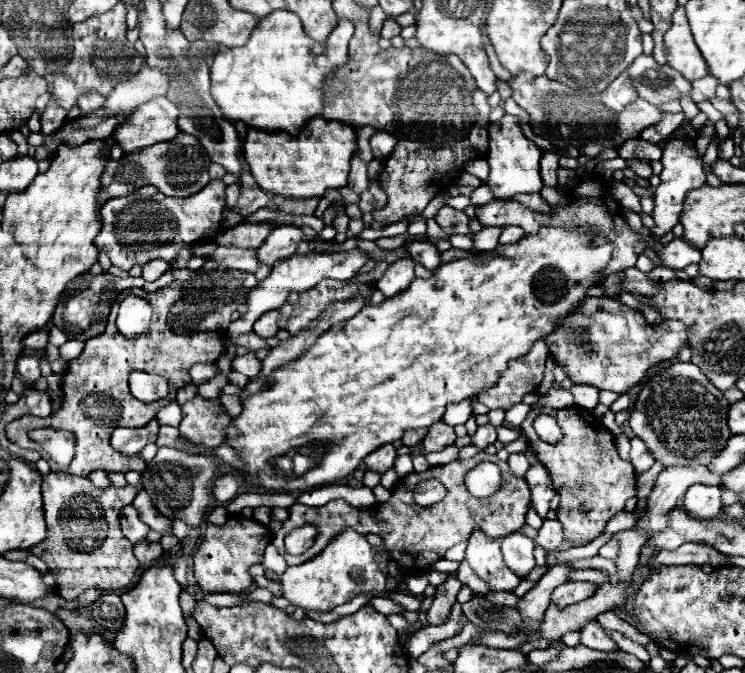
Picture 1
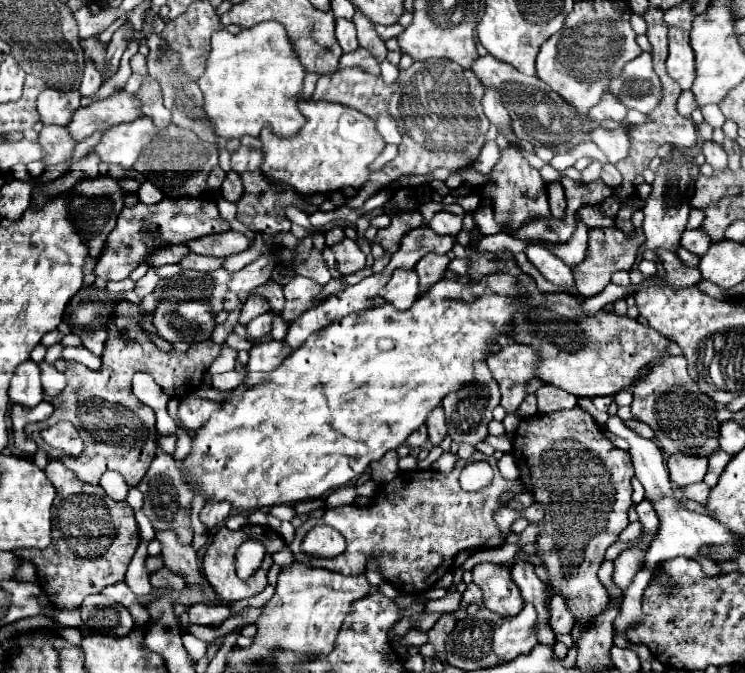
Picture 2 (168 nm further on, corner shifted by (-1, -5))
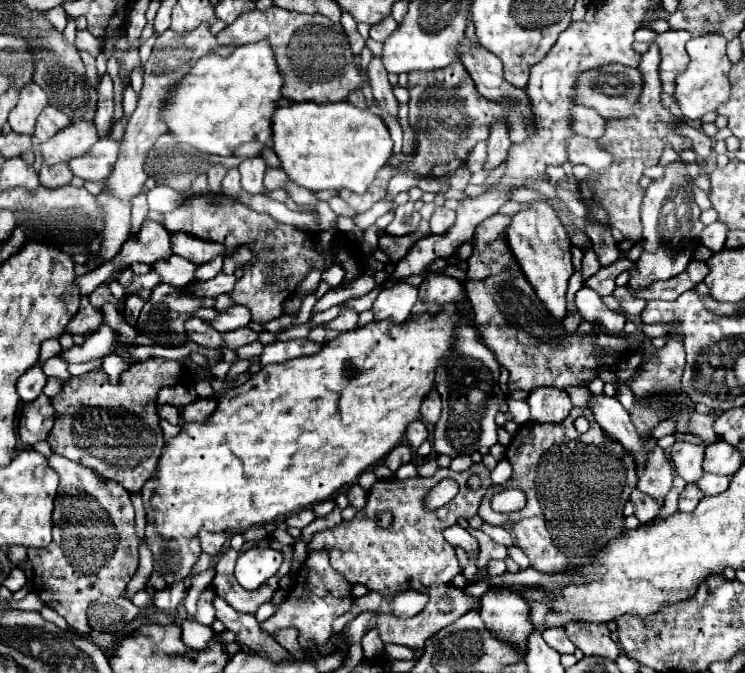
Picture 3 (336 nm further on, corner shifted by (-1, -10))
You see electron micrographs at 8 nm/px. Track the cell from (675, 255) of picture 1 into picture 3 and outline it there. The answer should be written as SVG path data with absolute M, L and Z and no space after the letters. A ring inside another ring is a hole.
M718 220L718 222L704 228L700 244L710 248L712 252L720 252L724 248L724 242L726 242L726 232L728 232L728 226Z

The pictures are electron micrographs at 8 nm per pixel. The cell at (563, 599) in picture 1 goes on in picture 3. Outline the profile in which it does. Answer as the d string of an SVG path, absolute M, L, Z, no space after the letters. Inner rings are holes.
M548 628L542 632L542 636L544 636L546 644L550 648L554 648L558 654L574 654L574 650L576 650L576 646L566 638L564 628Z

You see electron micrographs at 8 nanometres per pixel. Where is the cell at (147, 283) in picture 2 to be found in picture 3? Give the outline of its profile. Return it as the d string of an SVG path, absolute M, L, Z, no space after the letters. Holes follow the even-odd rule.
M134 294L134 296L128 296L128 298L124 300L124 318L126 318L126 322L128 322L130 326L136 324L142 306L144 306L144 302L142 302L136 294Z

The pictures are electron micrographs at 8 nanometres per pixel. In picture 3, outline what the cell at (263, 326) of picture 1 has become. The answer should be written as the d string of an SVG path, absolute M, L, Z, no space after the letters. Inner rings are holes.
M248 326L246 328L238 328L238 330L232 330L232 332L226 332L222 336L222 348L230 348L230 350L236 350L240 346L246 346L250 342L258 340L258 332L250 330Z

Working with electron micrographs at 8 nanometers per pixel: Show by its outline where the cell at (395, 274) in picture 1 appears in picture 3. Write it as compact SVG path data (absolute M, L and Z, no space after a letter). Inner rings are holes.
M396 282L392 288L382 288L372 306L374 320L392 320L394 324L404 324L410 318L410 310L416 300L418 288L406 282Z

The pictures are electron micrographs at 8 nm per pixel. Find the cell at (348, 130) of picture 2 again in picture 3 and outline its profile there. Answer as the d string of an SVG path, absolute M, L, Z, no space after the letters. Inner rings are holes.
M296 102L278 108L272 116L272 148L282 162L282 170L292 182L312 192L348 188L356 194L364 194L376 178L378 170L386 166L388 158L392 156L392 146L394 142L390 138L386 122L378 114L362 110L350 102Z

